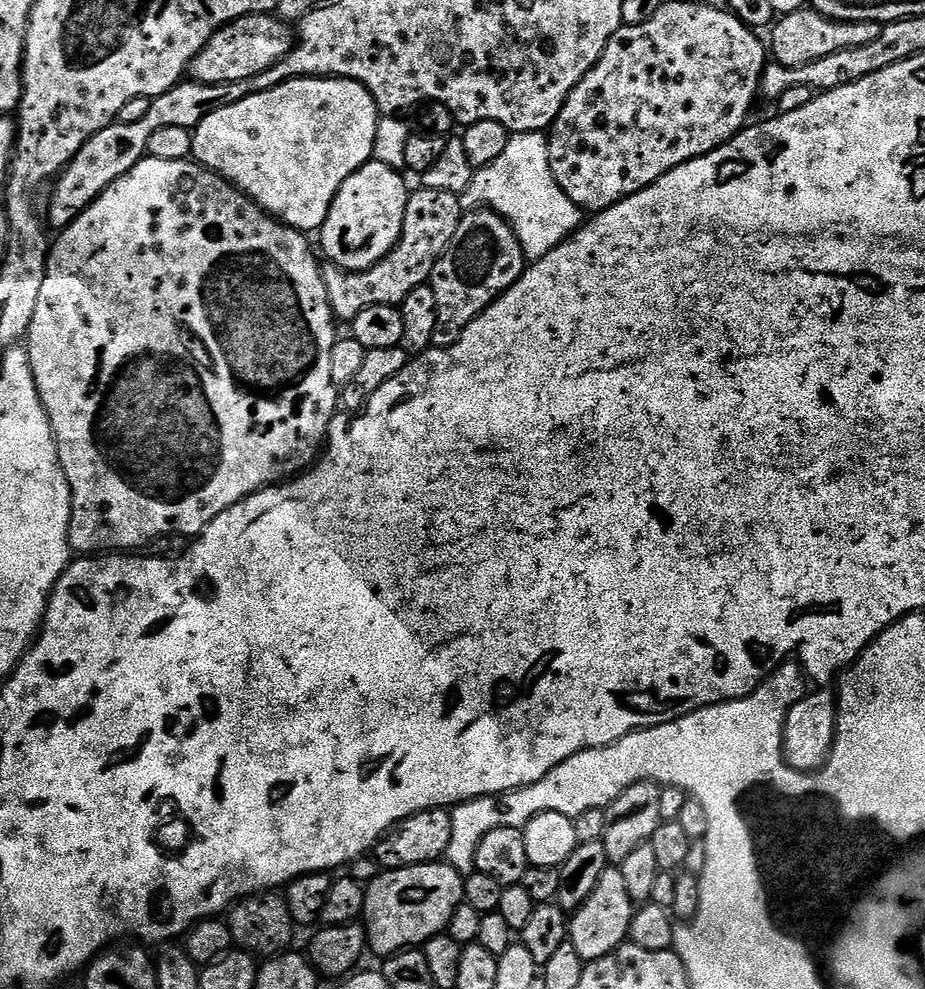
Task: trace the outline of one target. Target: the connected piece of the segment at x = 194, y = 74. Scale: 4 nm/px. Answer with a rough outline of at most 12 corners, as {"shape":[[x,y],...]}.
{"shape":[[272,14],[220,28],[190,65],[199,84],[254,78],[286,58]]}

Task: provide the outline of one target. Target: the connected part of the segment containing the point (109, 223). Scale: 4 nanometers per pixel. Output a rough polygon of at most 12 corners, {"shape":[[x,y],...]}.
{"shape":[[145,156],[26,347],[76,554],[321,455],[309,237]]}

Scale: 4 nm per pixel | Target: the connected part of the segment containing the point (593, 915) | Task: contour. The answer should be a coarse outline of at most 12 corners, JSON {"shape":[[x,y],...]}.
{"shape":[[619,867],[571,913],[568,934],[585,962],[628,940],[634,901]]}

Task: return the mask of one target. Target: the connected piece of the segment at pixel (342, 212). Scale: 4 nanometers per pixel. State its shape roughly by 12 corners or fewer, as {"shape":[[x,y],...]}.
{"shape":[[369,162],[342,182],[318,233],[327,263],[365,272],[402,234],[410,195]]}

